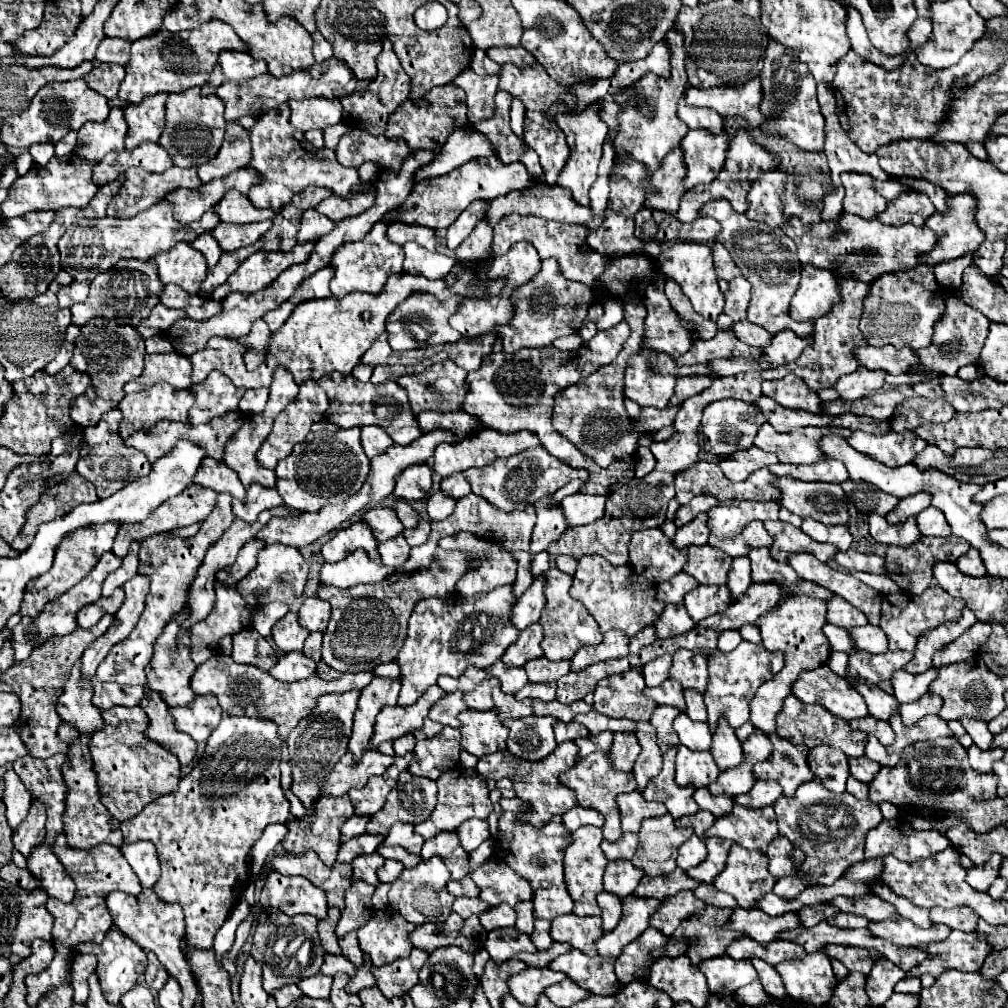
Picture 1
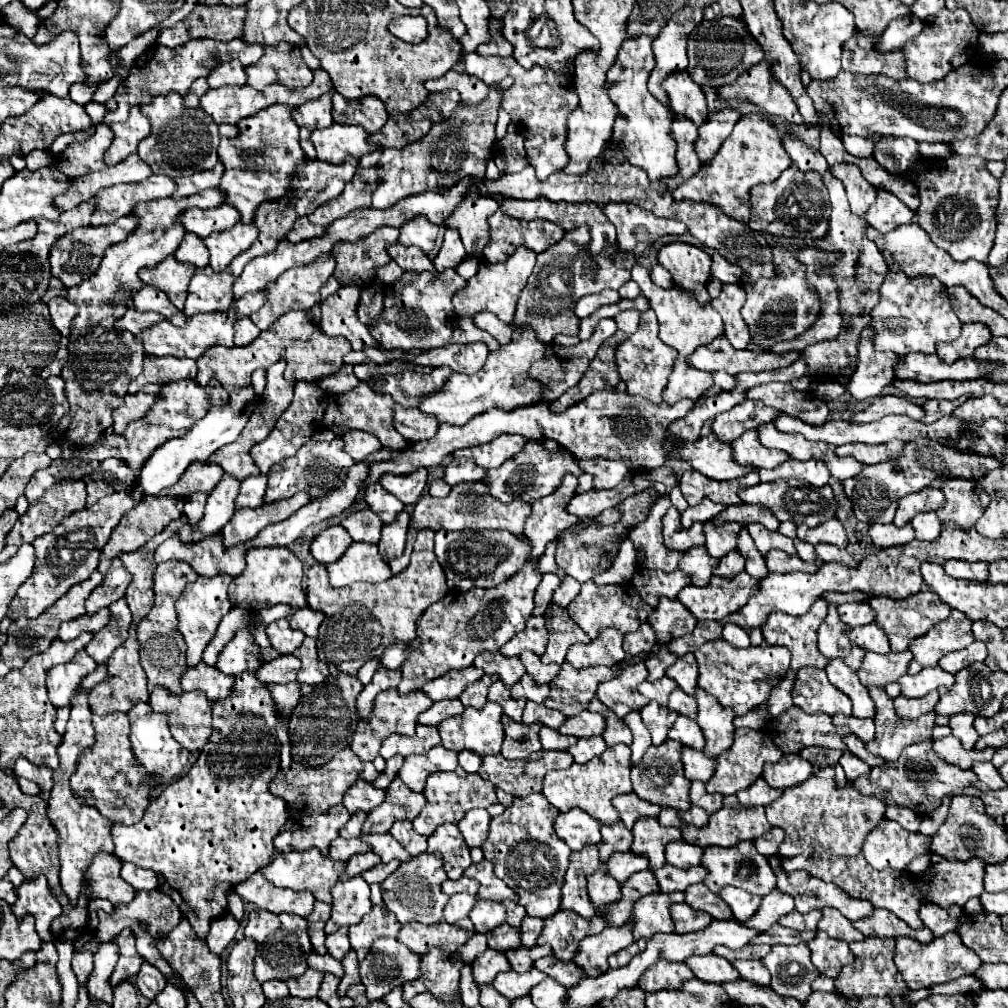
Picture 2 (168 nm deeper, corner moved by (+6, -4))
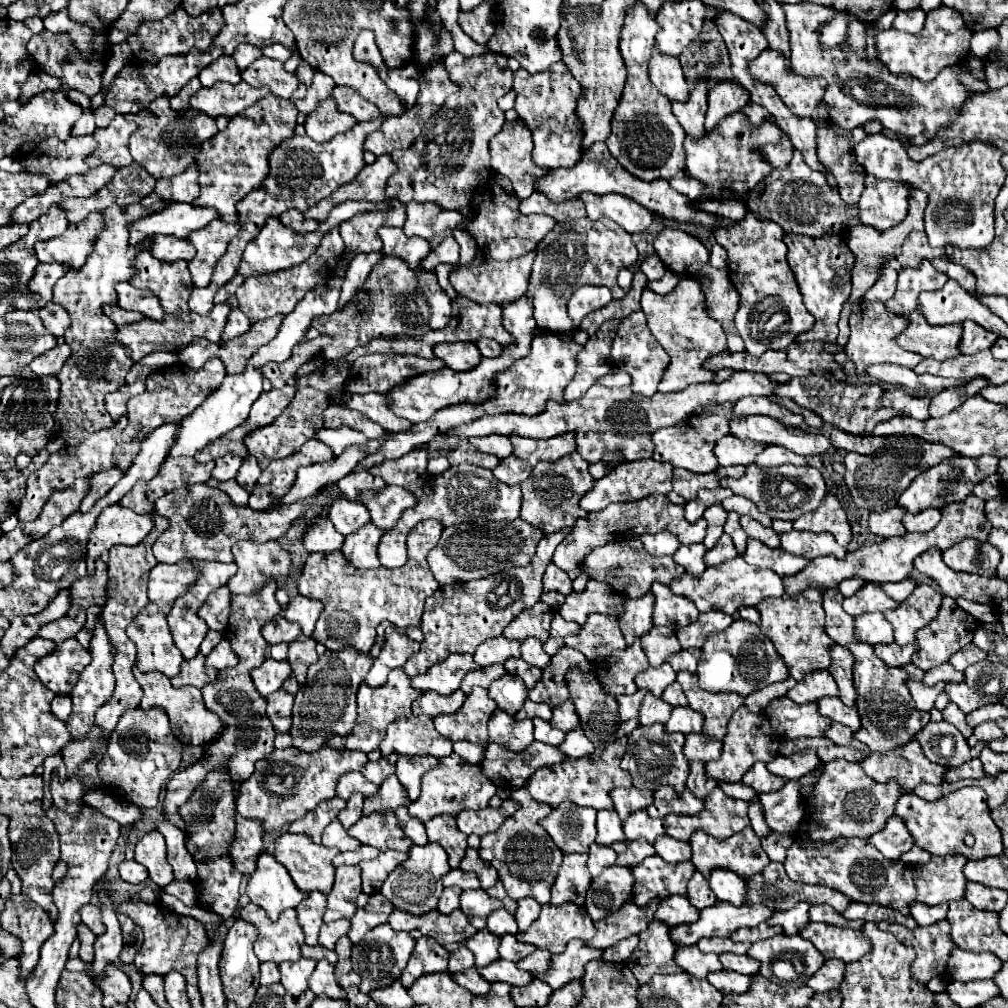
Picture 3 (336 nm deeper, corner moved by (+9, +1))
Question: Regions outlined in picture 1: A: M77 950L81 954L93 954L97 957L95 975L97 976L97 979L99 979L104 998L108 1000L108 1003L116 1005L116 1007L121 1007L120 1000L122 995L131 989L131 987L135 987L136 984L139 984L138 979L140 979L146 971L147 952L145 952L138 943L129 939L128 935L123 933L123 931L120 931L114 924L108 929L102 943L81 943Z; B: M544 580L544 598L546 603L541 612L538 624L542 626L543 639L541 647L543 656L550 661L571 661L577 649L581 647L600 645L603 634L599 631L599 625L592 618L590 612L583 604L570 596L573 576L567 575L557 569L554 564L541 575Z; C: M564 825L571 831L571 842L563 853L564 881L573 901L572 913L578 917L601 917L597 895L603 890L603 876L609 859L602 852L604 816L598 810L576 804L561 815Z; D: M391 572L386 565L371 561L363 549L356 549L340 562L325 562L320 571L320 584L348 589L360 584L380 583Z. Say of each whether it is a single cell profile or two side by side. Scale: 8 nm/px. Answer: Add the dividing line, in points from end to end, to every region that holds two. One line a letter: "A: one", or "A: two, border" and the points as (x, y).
A: one
B: one
C: two, border (601, 827), (583, 825), (571, 832)
D: one

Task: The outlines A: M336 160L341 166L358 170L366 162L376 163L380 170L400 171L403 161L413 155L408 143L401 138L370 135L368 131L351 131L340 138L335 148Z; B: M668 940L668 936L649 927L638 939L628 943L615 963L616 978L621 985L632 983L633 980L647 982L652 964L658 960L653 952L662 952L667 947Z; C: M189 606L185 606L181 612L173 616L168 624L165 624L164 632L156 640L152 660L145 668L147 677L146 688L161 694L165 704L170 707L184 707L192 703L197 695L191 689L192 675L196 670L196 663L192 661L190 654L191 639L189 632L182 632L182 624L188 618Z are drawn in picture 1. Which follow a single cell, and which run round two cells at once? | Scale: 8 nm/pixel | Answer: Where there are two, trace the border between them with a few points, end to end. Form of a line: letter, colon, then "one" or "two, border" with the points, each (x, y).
A: one
B: one
C: one

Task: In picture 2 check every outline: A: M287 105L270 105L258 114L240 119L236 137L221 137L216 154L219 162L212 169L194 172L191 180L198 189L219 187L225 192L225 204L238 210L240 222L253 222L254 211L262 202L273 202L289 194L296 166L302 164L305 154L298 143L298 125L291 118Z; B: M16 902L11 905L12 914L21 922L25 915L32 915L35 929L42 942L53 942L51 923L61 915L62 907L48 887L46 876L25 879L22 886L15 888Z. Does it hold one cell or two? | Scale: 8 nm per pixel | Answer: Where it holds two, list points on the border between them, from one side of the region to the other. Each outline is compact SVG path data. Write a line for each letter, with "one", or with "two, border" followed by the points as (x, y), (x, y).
A: two, border (219, 162), (223, 166), (223, 172), (217, 186)
B: one

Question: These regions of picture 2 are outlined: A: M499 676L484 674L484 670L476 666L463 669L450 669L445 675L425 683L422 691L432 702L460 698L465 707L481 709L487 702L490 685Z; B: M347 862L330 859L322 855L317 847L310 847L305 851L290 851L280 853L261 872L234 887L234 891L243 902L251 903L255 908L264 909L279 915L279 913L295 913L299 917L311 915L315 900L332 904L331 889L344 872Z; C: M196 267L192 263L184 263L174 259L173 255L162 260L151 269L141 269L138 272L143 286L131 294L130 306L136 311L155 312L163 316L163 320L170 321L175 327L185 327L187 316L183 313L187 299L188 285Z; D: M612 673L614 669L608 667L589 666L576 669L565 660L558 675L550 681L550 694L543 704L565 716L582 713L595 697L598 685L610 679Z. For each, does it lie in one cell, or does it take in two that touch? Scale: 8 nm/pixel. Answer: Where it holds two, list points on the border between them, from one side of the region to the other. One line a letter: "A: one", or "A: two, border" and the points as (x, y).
A: two, border (485, 674), (471, 682), (460, 693), (460, 697)
B: two, border (261, 871), (273, 884), (294, 890), (307, 889), (313, 894), (315, 899)
C: two, border (143, 285), (150, 284), (157, 287), (182, 311)
D: one

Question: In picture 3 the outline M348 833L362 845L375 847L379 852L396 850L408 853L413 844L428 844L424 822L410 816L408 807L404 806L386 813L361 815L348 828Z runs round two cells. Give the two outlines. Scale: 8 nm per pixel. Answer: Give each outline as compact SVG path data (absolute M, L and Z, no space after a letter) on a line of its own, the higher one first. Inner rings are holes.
M399 806L399 808L394 811L395 817L397 817L399 829L405 833L407 838L412 840L413 844L418 846L428 844L424 822L420 822L417 818L410 816L408 807Z
M394 810L369 816L361 815L361 818L348 828L348 833L362 845L375 847L379 852L396 850L408 853L413 845L412 840L399 829Z

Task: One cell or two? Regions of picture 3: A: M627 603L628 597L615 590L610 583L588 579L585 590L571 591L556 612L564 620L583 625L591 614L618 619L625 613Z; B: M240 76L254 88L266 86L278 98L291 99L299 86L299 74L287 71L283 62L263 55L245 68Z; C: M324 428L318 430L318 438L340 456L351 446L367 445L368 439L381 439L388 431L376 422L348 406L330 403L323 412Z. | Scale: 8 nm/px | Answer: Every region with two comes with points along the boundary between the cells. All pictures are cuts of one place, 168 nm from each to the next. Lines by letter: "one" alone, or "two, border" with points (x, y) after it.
A: one
B: one
C: two, border (324, 428), (352, 427), (361, 431), (367, 439)

